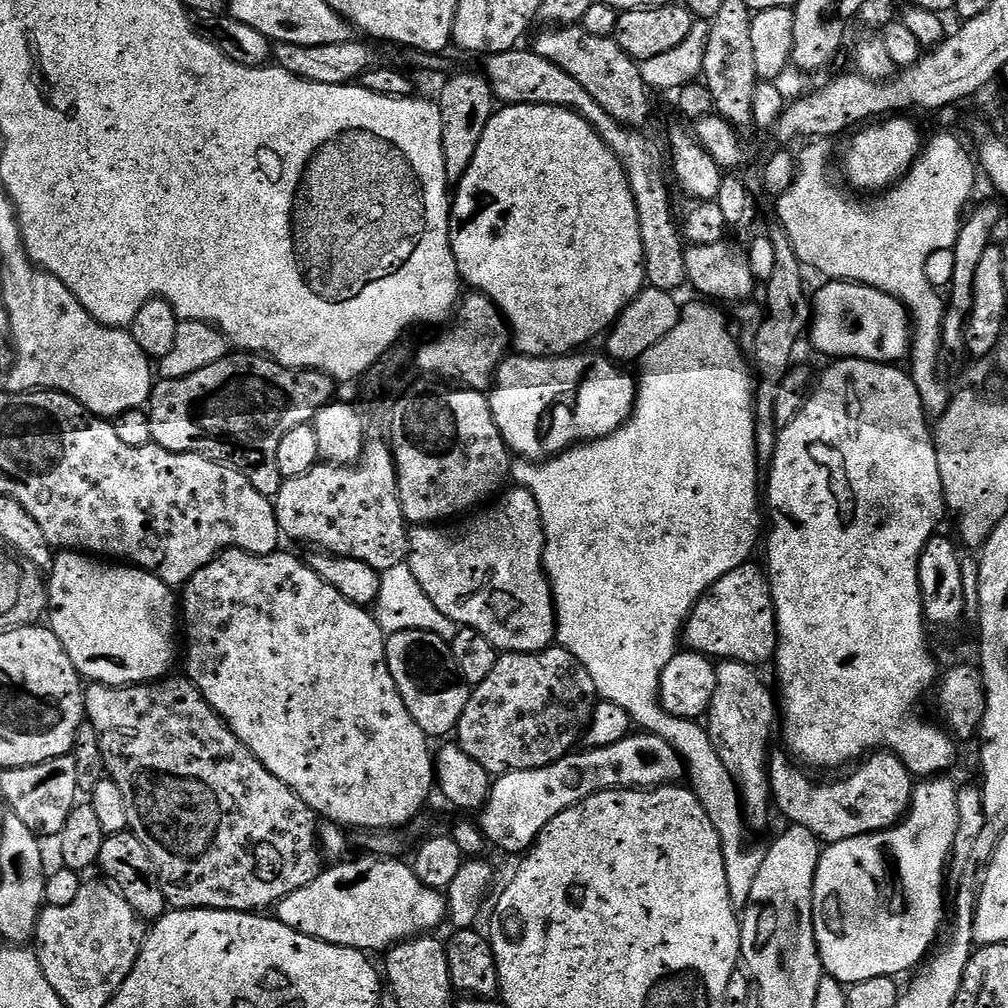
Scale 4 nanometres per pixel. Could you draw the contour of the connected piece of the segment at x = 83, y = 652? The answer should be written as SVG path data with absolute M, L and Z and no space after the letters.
M60 550L52 557L46 587L47 623L85 681L126 686L150 684L169 675L168 667L176 652L176 632L178 636L178 600L172 597L175 596L173 589L163 584L153 572L145 572L142 568L133 568L123 562L105 562L75 550Z

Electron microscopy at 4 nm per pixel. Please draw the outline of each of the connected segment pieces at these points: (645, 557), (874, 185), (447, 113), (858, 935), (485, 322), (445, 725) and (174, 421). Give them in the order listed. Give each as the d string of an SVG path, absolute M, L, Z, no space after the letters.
M700 302L700 303L704 303L704 304L688 304L688 305L687 305L687 304L686 304L686 303L685 303L685 304L684 304L684 305L683 305L683 307L681 307L681 310L680 310L680 321L679 321L679 322L678 322L678 326L674 326L674 330L670 330L670 334L666 334L666 338L662 338L662 342L658 342L658 343L657 343L657 344L656 344L656 345L655 345L655 346L653 346L653 348L651 348L651 349L650 349L650 351L648 351L648 352L647 352L647 354L645 354L645 355L644 355L644 357L643 357L643 358L642 358L642 365L643 365L643 364L644 364L644 373L642 373L642 374L641 374L641 373L639 373L639 376L638 376L638 387L637 387L637 389L636 389L636 405L635 405L635 406L634 406L634 407L632 407L632 414L631 414L631 416L629 416L629 417L628 417L628 420L627 420L627 421L626 421L626 422L625 422L625 424L624 424L624 425L623 425L623 426L621 426L621 428L620 428L620 429L619 429L619 430L618 430L618 431L616 431L616 432L614 432L614 433L612 433L612 434L610 434L610 435L609 435L609 436L603 436L603 438L602 438L602 439L600 439L600 440L589 440L589 441L587 441L587 442L581 442L581 443L579 443L579 444L577 444L577 445L575 445L575 446L573 446L573 447L571 447L571 448L569 448L569 449L568 449L568 451L566 451L566 452L562 452L562 453L560 453L560 455L558 455L558 456L553 456L553 457L552 457L552 459L551 459L551 460L546 460L546 461L543 461L543 462L533 462L533 461L531 461L531 460L525 460L525 459L523 459L523 458L520 458L520 459L517 459L517 460L516 460L516 461L515 461L515 463L513 463L513 466L512 466L512 475L511 475L511 479L512 479L512 480L513 480L513 481L515 481L515 483L516 483L516 484L517 484L517 485L519 485L519 487L521 487L521 488L528 488L528 489L529 489L529 490L530 490L530 494L534 494L534 498L535 498L535 499L536 499L536 501L537 501L537 502L538 502L538 510L539 510L539 511L540 511L540 524L541 524L541 526L543 526L543 527L544 527L544 570L545 570L545 573L546 573L546 575L547 575L547 578L548 578L548 584L549 584L549 585L550 585L550 587L551 587L551 588L552 588L552 601L554 601L554 602L555 602L555 604L556 604L556 640L557 640L557 641L558 641L558 644L559 644L559 647L561 647L561 648L564 648L564 649L566 649L566 651L568 651L568 652L569 652L569 653L570 653L570 654L574 654L574 658L578 658L578 662L582 662L582 666L586 666L586 670L587 670L587 671L588 671L588 673L589 673L589 674L590 674L590 678L594 678L594 686L595 686L595 687L596 687L596 694L597 694L597 697L599 697L599 699L600 699L600 700L601 700L601 701L603 701L603 703L605 703L605 704L613 704L613 705L614 705L614 706L622 706L622 710L626 710L626 714L627 714L627 715L628 715L628 716L629 716L629 717L630 717L630 718L631 718L631 719L632 719L632 722L633 722L633 725L635 725L635 727L636 727L636 728L637 728L637 729L640 729L640 730L643 730L643 731L646 731L646 732L652 732L652 733L653 733L653 734L655 734L655 736L657 736L657 737L658 737L658 738L662 738L662 739L663 739L663 740L665 740L665 741L666 741L666 742L670 742L670 746L674 746L674 750L675 750L675 751L676 751L676 752L677 752L677 754L679 754L679 756L680 756L680 759L681 759L681 760L683 760L683 762L684 762L684 766L685 766L685 769L686 769L686 780L687 780L687 783L688 783L688 784L689 784L689 785L690 785L690 787L691 787L691 789L692 789L692 793L693 793L693 794L694 794L694 795L696 795L696 797L697 797L697 798L698 798L698 802L699 802L699 803L700 803L700 805L701 805L701 806L702 806L702 810L706 810L706 818L710 818L710 822L714 822L714 830L718 830L718 838L719 838L719 839L720 839L720 841L721 841L721 842L722 842L722 854L723 854L723 855L724 855L724 861L725 861L725 862L726 862L726 886L727 886L727 887L728 887L728 889L729 889L729 890L730 890L730 902L731 902L731 903L732 903L732 906L733 906L733 908L735 908L735 909L737 909L737 910L743 910L743 908L745 908L745 907L746 907L746 906L747 906L747 904L748 904L748 899L749 899L749 898L750 898L750 889L752 889L752 888L753 888L753 886L754 886L754 878L758 878L758 870L759 870L759 869L760 869L760 867L761 867L761 866L762 866L762 862L763 862L763 861L764 861L764 852L763 852L763 851L761 851L761 849L759 849L759 850L758 850L758 849L756 849L756 848L752 848L752 849L750 849L750 850L749 850L749 852L744 852L744 851L746 851L746 850L747 850L747 848L748 848L748 835L750 835L750 829L749 829L749 827L748 827L748 825L747 825L747 823L746 823L746 821L745 821L745 818L744 818L744 809L743 809L743 808L741 808L741 806L740 806L740 789L739 789L739 788L737 788L737 786L736 786L736 783L735 783L735 782L734 782L734 778L733 778L733 777L732 777L732 775L731 775L731 774L730 774L730 770L726 770L726 766L722 766L722 758L718 758L718 750L714 750L714 746L713 746L713 745L712 745L712 743L711 743L711 742L710 742L710 738L709 738L709 737L708 737L708 730L707 730L707 727L705 727L705 725L704 725L704 724L703 724L703 723L700 723L700 722L697 722L697 721L695 721L695 720L687 720L687 719L686 719L686 718L678 718L678 717L677 717L677 716L675 716L675 715L674 715L674 714L670 714L670 713L669 713L669 712L668 712L668 711L666 711L666 709L664 709L664 708L663 708L663 707L662 707L662 706L661 706L661 704L659 704L659 703L660 703L660 678L661 678L661 676L662 676L662 670L666 670L666 666L667 666L667 665L668 665L668 664L669 664L669 662L671 662L671 660L672 660L672 659L673 659L673 658L674 658L674 657L675 657L675 656L676 656L676 653L677 653L677 651L678 651L678 645L679 645L679 644L680 644L680 643L681 643L681 640L682 640L682 633L683 633L683 630L684 630L684 623L686 623L686 622L687 622L687 621L688 621L688 615L689 615L689 614L691 614L691 612L692 612L692 607L693 607L693 606L695 606L695 605L696 605L696 603L698 603L698 602L699 602L699 601L700 601L700 597L701 597L701 596L703 596L703 595L705 595L705 593L707 593L707 592L708 592L708 591L709 591L709 590L711 590L711 589L712 589L712 588L713 588L713 587L714 587L714 586L715 586L715 584L717 584L717 583L718 583L718 581L720 581L720 579L722 579L722 578L723 578L723 577L724 577L724 576L725 576L725 575L726 575L726 574L730 574L730 570L738 570L738 569L739 569L739 568L740 568L740 567L741 567L741 566L742 566L742 565L743 565L743 564L746 564L746 563L749 563L749 561L751 561L751 560L752 560L752 559L753 559L753 556L752 556L752 551L754 551L754 550L755 550L755 548L756 548L756 543L758 543L758 542L759 542L759 540L760 540L760 543L761 543L761 540L762 540L762 532L761 532L761 536L760 536L760 516L761 516L761 520L762 520L762 484L761 484L761 481L760 481L760 484L759 484L759 482L758 482L758 481L756 481L756 468L757 468L757 469L758 469L758 461L757 461L757 458L756 458L756 417L755 417L755 415L754 415L754 376L753 376L753 373L752 373L752 372L751 372L751 371L749 371L749 368L750 368L750 364L749 364L749 361L748 361L748 360L747 360L747 359L746 359L746 356L745 356L745 353L744 353L744 352L743 352L743 351L742 351L742 348L741 348L741 345L740 345L740 344L739 344L739 343L738 343L738 340L737 340L737 337L736 337L736 336L735 336L735 335L734 335L734 332L733 332L733 336L734 336L734 337L732 337L732 332L731 332L731 330L730 330L730 329L728 329L728 322L729 322L729 324L730 324L730 320L729 320L729 317L728 317L728 316L727 316L727 318L726 318L726 317L724 317L724 316L723 316L723 314L722 314L722 313L720 313L720 312L719 312L719 310L718 310L718 309L716 309L716 308L719 308L719 307L716 307L716 306L713 306L713 305L712 305L712 304L711 304L711 303L708 303L708 302Z
M888 118L861 127L855 133L857 136L845 146L844 176L848 179L849 189L860 194L880 194L911 170L912 163L922 151L922 140L920 144L920 132L910 121L900 119L904 118Z
M456 72L440 88L438 107L442 114L442 158L446 162L446 178L452 186L460 183L470 162L474 162L478 142L482 142L482 134L498 108L487 76L476 72Z
M948 778L921 779L912 789L912 805L893 828L846 838L821 851L813 886L813 928L823 971L838 983L851 986L866 978L900 978L933 951L940 919L946 916L944 868L946 872L950 864L957 826L957 785L944 779Z
M472 290L459 301L451 324L452 332L442 333L437 340L432 340L417 350L416 364L424 371L421 373L456 386L491 389L497 368L510 352L508 321L496 309L496 303L489 296Z
M402 630L387 637L386 662L390 666L394 686L398 686L398 694L402 694L402 702L406 702L406 710L410 710L414 722L422 726L429 738L451 737L462 718L462 710L466 710L470 685L462 679L460 671L456 668L449 641L438 638L438 634L430 634L426 630Z
M236 350L206 366L206 370L186 374L186 378L153 383L152 397L146 405L152 443L171 452L189 452L217 460L219 464L229 464L250 478L250 486L258 494L275 498L285 481L278 470L278 442L282 434L294 430L294 426L311 424L318 410L332 403L332 387L332 377L324 372L287 368L263 354Z

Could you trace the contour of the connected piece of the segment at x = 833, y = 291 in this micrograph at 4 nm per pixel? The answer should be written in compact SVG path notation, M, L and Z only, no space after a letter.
M828 280L811 297L812 322L810 337L812 344L828 358L846 360L869 360L875 364L895 365L907 357L912 350L912 318L904 303L890 294L865 284L852 284L849 280Z

